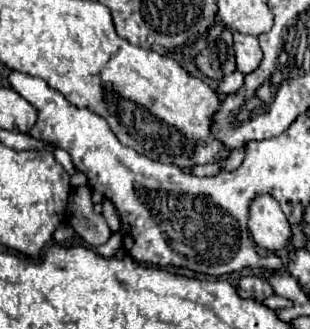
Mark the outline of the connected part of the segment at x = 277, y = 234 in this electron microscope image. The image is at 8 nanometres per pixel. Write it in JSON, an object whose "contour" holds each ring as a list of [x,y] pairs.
{"contour":[[[260,194],[252,200],[248,230],[254,242],[266,250],[280,250],[290,240],[290,224],[270,194]]]}

